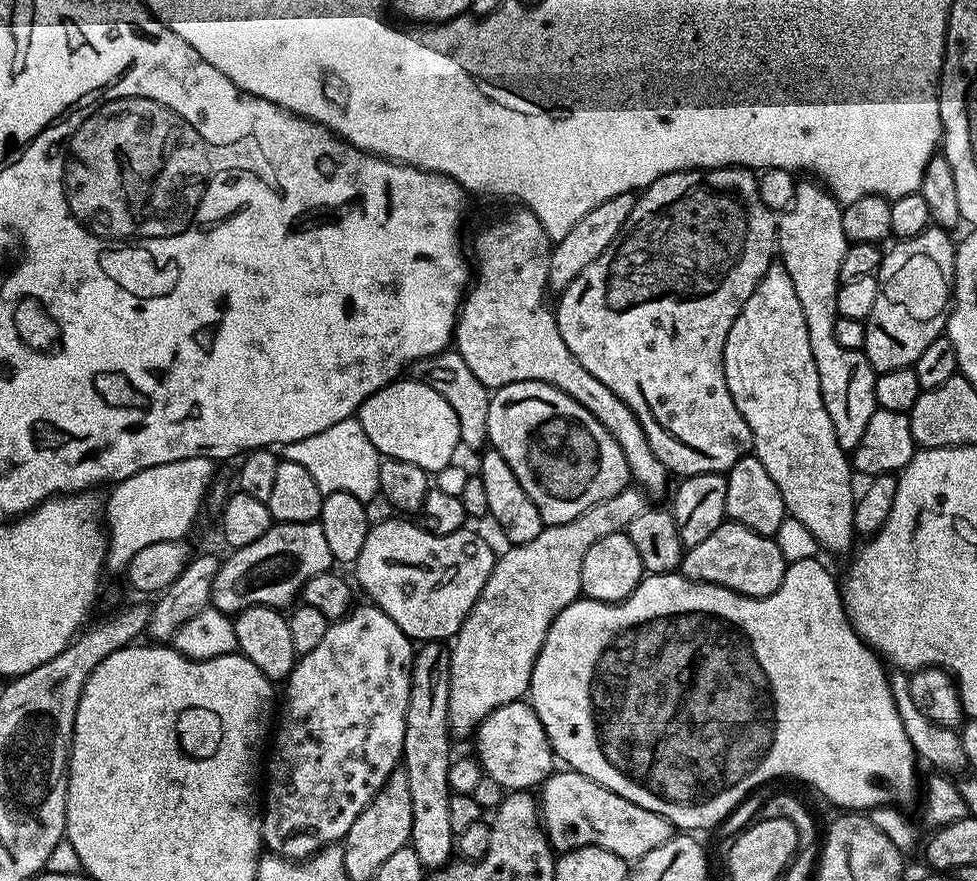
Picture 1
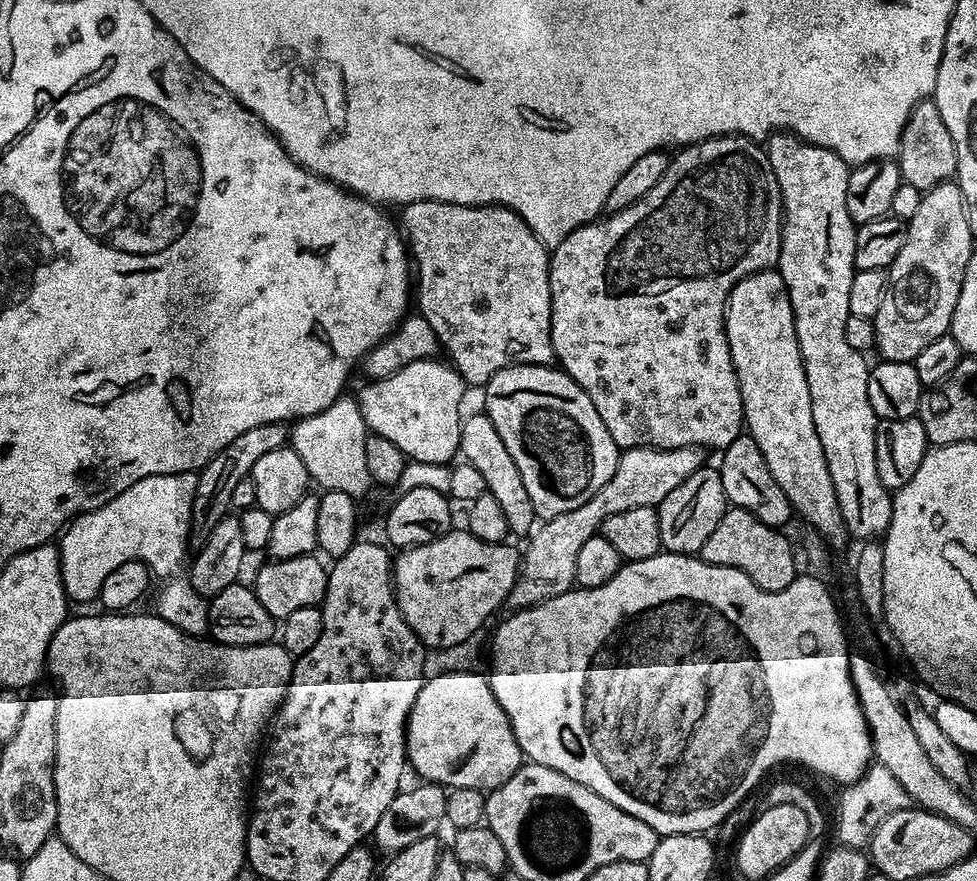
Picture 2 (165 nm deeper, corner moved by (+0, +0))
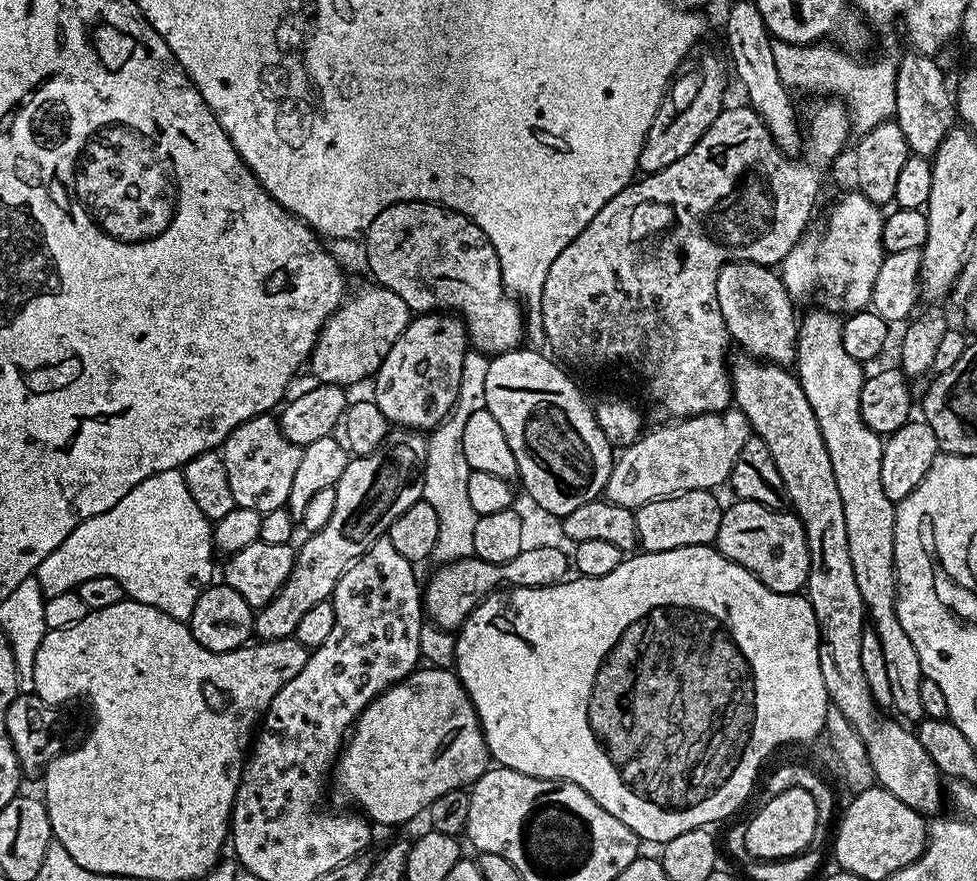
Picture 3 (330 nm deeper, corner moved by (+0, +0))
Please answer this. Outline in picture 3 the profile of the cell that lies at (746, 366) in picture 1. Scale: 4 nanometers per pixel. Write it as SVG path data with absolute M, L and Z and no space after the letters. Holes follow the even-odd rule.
M733 262L725 264L718 274L718 306L722 310L722 318L728 327L728 335L733 341L741 344L743 351L756 357L761 362L788 366L796 359L796 333L798 331L798 315L794 302L781 282L779 275L771 267L763 264L746 264Z

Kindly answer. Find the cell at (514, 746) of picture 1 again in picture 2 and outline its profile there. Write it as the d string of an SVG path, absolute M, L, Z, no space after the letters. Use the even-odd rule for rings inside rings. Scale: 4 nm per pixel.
M444 672L441 676L425 679L422 690L408 715L408 754L407 763L420 775L421 781L442 784L451 790L460 787L495 790L525 763L526 757L520 751L518 738L506 718L506 710L494 698L487 675L476 672Z

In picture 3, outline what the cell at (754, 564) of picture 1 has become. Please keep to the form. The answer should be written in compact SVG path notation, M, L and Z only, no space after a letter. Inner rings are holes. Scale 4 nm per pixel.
M737 499L736 504L727 505L718 526L714 544L727 560L742 566L754 578L758 578L772 592L787 596L799 593L808 583L810 574L810 550L806 542L806 530L802 522L791 510L767 508L758 502Z

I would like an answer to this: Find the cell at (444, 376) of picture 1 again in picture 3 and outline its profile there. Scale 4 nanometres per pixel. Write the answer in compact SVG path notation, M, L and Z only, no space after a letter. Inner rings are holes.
M367 282L356 293L349 295L341 304L338 311L324 324L324 329L320 335L316 337L316 345L312 347L312 355L310 357L310 365L312 364L312 372L317 381L322 384L339 384L341 386L349 386L348 384L356 384L359 380L375 377L376 372L383 368L386 354L392 351L394 342L398 342L398 338L402 338L402 334L406 330L406 326L412 319L414 314L406 306L406 302L402 302L402 298L398 298L398 294L394 294L394 290L384 288L381 284L375 282Z

